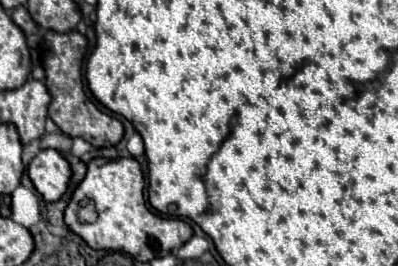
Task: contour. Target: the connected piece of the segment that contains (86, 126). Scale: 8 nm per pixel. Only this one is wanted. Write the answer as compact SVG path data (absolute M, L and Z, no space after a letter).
M76 30L66 32L66 34L50 32L50 36L46 40L46 56L42 60L42 68L46 72L44 84L52 96L52 102L48 106L48 118L54 120L54 124L66 136L84 138L94 148L116 146L124 134L122 122L100 112L84 94L84 84L82 84L84 52L86 52L86 38L80 32L76 32Z

